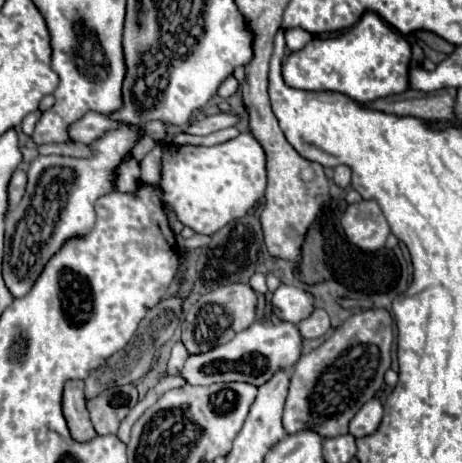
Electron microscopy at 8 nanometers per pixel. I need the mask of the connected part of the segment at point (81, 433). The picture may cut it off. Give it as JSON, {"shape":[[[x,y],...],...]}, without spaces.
{"shape":[[[67,381],[63,389],[63,417],[75,441],[89,441],[97,433],[89,421],[83,397],[83,381]]]}

